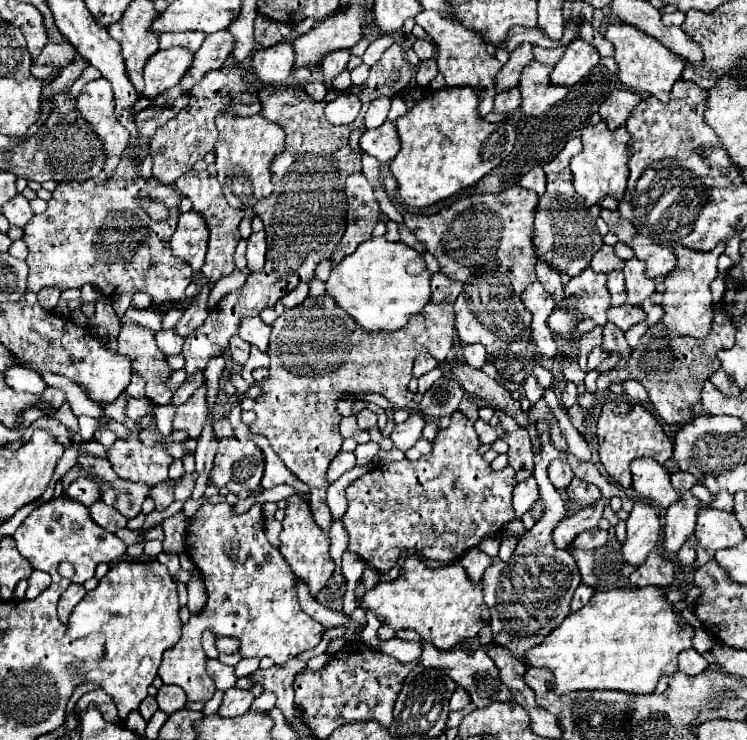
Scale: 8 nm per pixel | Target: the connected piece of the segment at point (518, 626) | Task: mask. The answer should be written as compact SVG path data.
M537 421L535 427L541 447L539 453L535 453L533 477L539 485L539 501L543 501L545 505L545 515L519 539L509 561L489 565L481 579L485 587L483 597L487 607L491 609L489 625L493 629L493 643L505 645L505 649L509 649L509 653L513 653L513 657L517 659L521 659L533 645L541 643L541 639L545 639L545 635L549 635L569 615L573 593L581 583L581 575L573 555L555 549L551 541L553 525L557 525L557 521L565 517L565 501L559 491L553 489L547 477L547 467L553 459L563 459L565 453L557 451L551 445L547 421Z

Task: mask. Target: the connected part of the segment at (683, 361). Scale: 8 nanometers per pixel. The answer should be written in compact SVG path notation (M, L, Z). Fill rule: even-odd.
M717 325L717 337L677 337L677 339L657 339L655 335L645 333L639 341L639 345L631 351L631 357L623 369L611 369L609 373L599 375L597 389L607 389L615 381L635 379L639 381L647 393L649 401L653 403L657 415L669 423L689 423L697 413L701 413L701 391L711 373L715 373L721 367L721 361L717 359L717 347L723 345L727 339L729 325Z

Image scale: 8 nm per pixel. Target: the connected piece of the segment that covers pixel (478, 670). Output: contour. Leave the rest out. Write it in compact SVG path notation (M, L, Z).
M423 645L423 653L421 653L421 665L425 667L439 667L443 673L447 673L459 687L463 687L471 701L477 707L485 707L489 705L489 701L505 701L511 699L511 691L501 683L497 667L493 665L493 659L483 651L483 649L451 649L451 651L431 651L431 647Z

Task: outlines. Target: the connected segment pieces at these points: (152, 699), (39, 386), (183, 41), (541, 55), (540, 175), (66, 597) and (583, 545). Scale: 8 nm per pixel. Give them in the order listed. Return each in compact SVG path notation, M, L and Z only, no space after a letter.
M148 695L139 706L139 711L146 722L150 720L158 709L156 697L151 695Z
M19 365L9 369L5 373L5 379L7 379L7 385L13 387L15 391L25 391L25 393L41 395L47 389L47 385L45 385L45 381L41 379L39 373L33 373L29 369L21 369Z
M185 31L185 33L163 33L159 37L159 49L169 49L169 47L185 47L189 51L197 51L207 35L197 33L197 31Z
M533 45L533 55L535 61L539 61L539 63L543 63L543 65L547 65L547 67L555 67L555 65L561 61L565 49L567 49L567 47L545 49L545 47L539 47L539 45Z
M535 165L535 167L533 167L529 173L525 173L525 175L521 177L521 181L519 181L519 185L521 185L523 189L535 191L539 197L545 193L545 183L547 183L547 177L545 177L541 165Z
M71 583L67 587L67 591L61 595L59 599L59 619L63 623L67 623L67 617L71 613L71 609L85 597L85 587L83 585L77 585L77 583Z
M589 529L589 531L583 531L579 533L575 539L573 539L573 547L575 549L583 549L583 551L593 551L593 549L599 549L607 543L607 531L601 531L601 529Z

